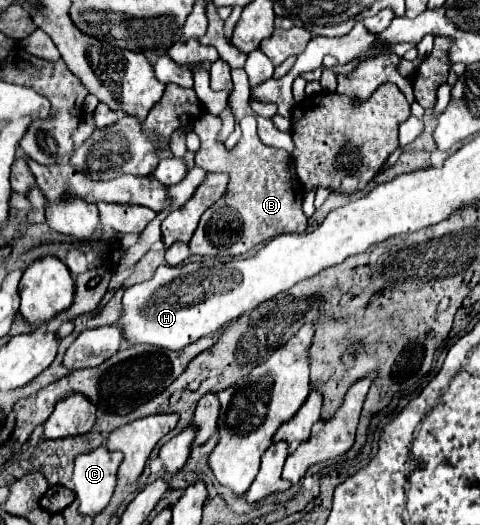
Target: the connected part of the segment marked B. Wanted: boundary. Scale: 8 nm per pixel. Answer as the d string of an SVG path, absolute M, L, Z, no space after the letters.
M202 114L194 122L194 130L200 136L200 150L196 154L196 164L200 168L204 168L206 172L228 172L230 180L228 180L228 188L226 188L224 196L202 214L200 224L190 240L192 254L196 254L196 256L240 256L240 254L246 254L248 250L252 250L254 246L258 246L260 242L272 240L274 236L306 232L308 220L302 212L304 190L298 184L298 192L296 192L296 172L294 172L294 160L290 158L290 154L286 154L284 150L268 148L266 144L260 142L260 138L256 134L254 116L246 116L240 120L242 138L238 140L238 144L234 148L226 148L220 140L216 140L220 126L222 126L220 118L212 116L212 114Z

